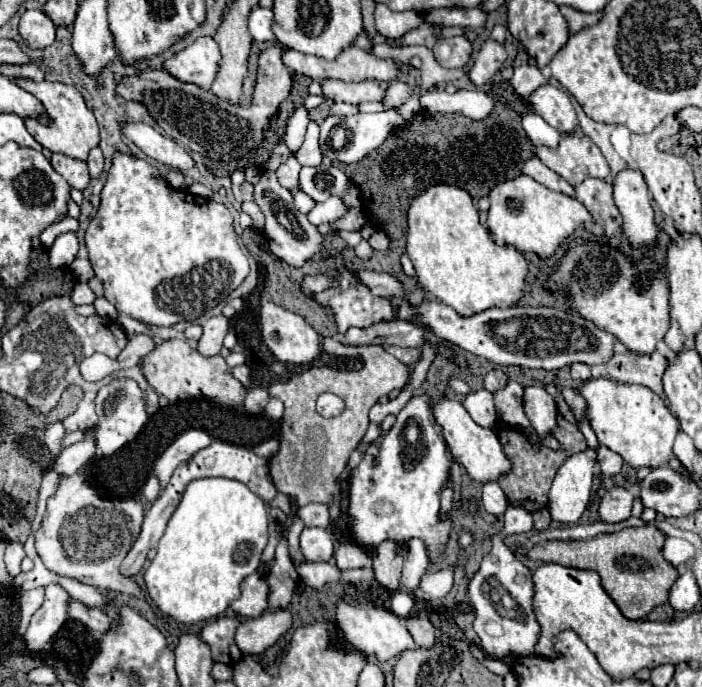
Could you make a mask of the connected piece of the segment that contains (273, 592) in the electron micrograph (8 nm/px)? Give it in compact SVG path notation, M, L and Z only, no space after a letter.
M282 538L276 548L276 560L274 560L274 566L270 568L266 580L270 584L270 600L268 600L270 610L286 608L292 600L292 594L294 594L294 588L298 582L298 574L294 570L290 554L288 554L286 538Z

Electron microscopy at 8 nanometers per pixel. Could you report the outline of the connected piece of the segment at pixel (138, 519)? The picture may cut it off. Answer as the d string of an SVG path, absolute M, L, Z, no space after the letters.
M82 470L74 476L62 476L60 488L48 500L46 514L36 532L36 552L44 566L60 576L68 576L102 590L144 596L132 578L124 578L120 574L120 562L140 534L142 520L144 510L138 500L102 498L98 490L90 486L88 470Z

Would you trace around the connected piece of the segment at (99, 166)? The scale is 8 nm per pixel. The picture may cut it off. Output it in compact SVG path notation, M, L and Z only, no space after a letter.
M92 148L86 164L88 164L88 168L90 168L90 176L92 176L92 178L100 178L100 174L102 174L102 170L104 170L102 150L100 150L100 148Z

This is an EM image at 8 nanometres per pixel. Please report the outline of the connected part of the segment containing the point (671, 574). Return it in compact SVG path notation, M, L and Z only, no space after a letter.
M654 526L624 528L614 534L602 534L590 540L552 540L534 546L528 552L530 560L542 564L564 564L568 568L594 570L600 574L604 590L628 620L642 620L652 608L668 602L668 590L678 578L678 570L662 558L662 544L666 536Z

